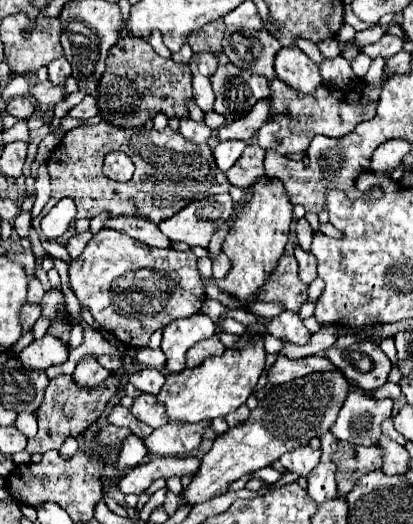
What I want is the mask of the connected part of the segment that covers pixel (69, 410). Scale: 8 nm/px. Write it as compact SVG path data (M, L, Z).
M70 374L64 376L56 376L50 380L48 388L44 390L44 400L40 404L40 408L36 410L36 418L38 418L38 434L34 438L28 438L28 446L26 452L30 454L44 454L48 450L58 450L66 438L74 436L82 436L90 424L94 424L100 414L104 412L106 404L110 402L110 398L122 388L122 382L118 376L108 376L104 382L100 382L94 388L80 388Z

